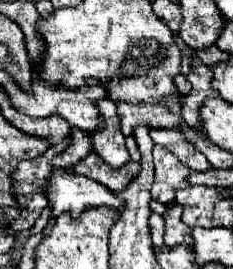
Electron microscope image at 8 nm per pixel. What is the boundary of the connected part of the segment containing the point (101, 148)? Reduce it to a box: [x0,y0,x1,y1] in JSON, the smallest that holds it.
[91,99,131,167]

